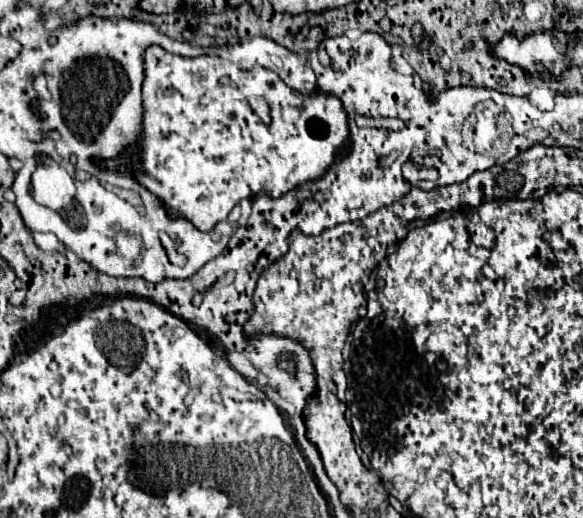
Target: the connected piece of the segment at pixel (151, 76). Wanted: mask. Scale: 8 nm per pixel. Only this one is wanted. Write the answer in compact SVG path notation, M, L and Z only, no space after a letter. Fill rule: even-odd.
M150 45L144 51L144 83L142 83L142 133L140 133L140 141L138 141L138 149L132 151L132 147L128 147L122 155L122 159L132 165L138 167L136 173L136 181L148 189L150 193L154 193L164 209L166 215L170 219L186 219L190 221L196 229L200 231L210 231L218 221L224 221L228 217L228 213L232 211L232 207L236 203L240 203L242 199L254 197L258 193L268 193L272 197L280 197L284 195L284 191L290 191L292 187L298 187L300 183L306 183L308 179L316 179L316 175L324 175L324 171L328 171L328 167L332 165L332 159L336 159L336 155L340 155L342 147L348 147L348 119L344 115L342 103L340 99L336 99L334 95L324 95L324 93L310 93L310 95L302 95L294 89L290 89L274 71L264 69L260 65L254 65L252 69L236 69L236 65L232 65L226 59L220 57L208 57L208 55L200 55L200 57L182 57L182 55L174 55L164 51L160 45ZM248 95L264 95L268 105L270 105L270 115L272 121L264 123L256 113L252 113L250 105L248 105Z

